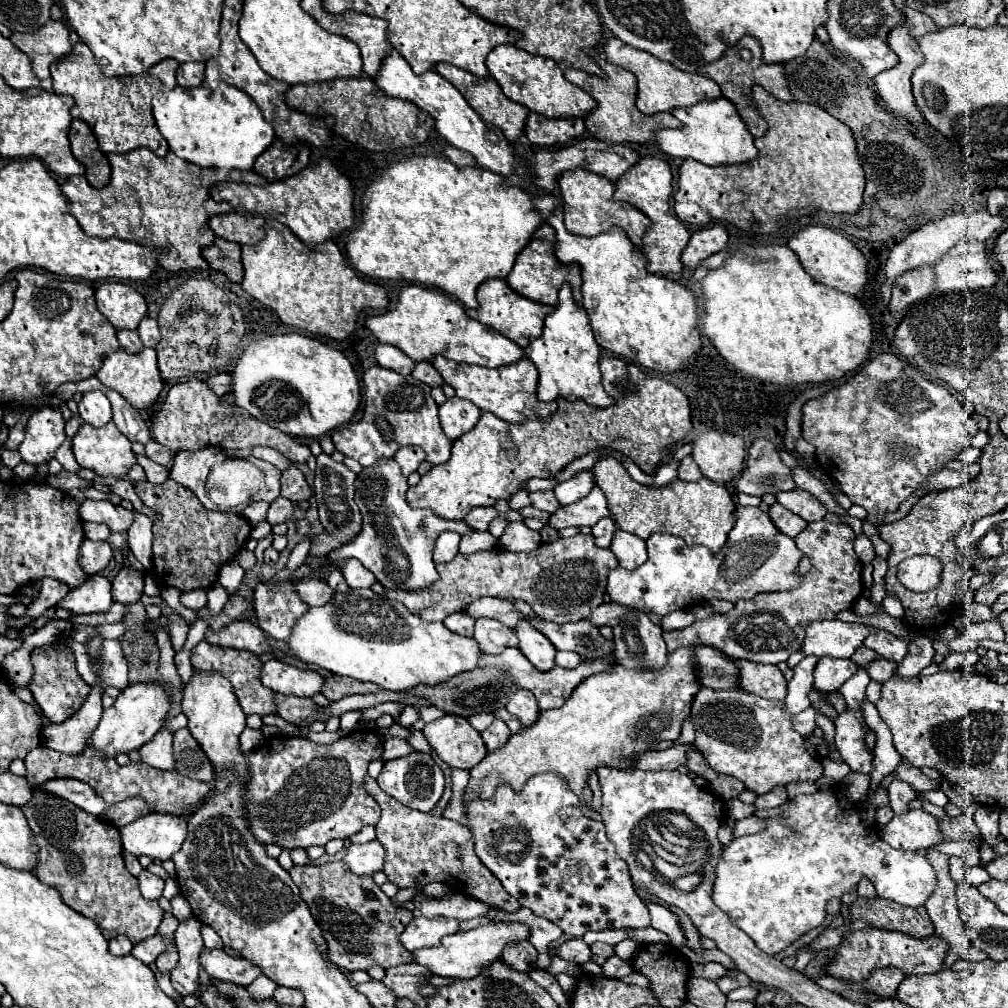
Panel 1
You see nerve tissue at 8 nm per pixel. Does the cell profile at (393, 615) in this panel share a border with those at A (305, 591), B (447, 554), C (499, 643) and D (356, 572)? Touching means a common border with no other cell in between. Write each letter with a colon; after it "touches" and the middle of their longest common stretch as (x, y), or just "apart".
A: touches (325, 603)
B: apart
C: touches (478, 644)
D: touches (361, 589)

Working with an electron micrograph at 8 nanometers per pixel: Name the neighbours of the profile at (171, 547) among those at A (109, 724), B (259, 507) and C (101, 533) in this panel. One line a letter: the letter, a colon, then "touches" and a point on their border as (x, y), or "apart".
A: apart
B: touches (246, 520)
C: apart

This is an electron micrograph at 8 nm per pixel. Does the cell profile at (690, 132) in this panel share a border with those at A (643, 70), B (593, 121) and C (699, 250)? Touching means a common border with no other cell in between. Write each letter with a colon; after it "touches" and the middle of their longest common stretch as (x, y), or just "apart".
A: touches (696, 104)
B: touches (669, 127)
C: apart

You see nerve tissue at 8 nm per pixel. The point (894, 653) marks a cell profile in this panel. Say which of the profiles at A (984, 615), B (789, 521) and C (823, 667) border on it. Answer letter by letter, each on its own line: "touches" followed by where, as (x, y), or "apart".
A: apart
B: apart
C: apart

